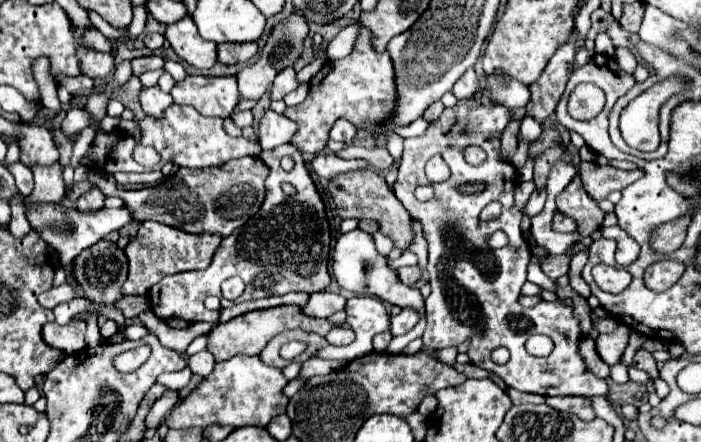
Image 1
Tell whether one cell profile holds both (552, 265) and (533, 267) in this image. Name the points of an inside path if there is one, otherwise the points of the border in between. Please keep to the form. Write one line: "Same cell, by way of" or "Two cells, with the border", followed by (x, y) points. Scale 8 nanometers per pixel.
Two cells, with the border (541, 257), (540, 268), (542, 268), (542, 272), (544, 272), (546, 276), (549, 276), (551, 278), (551, 281), (555, 281)

